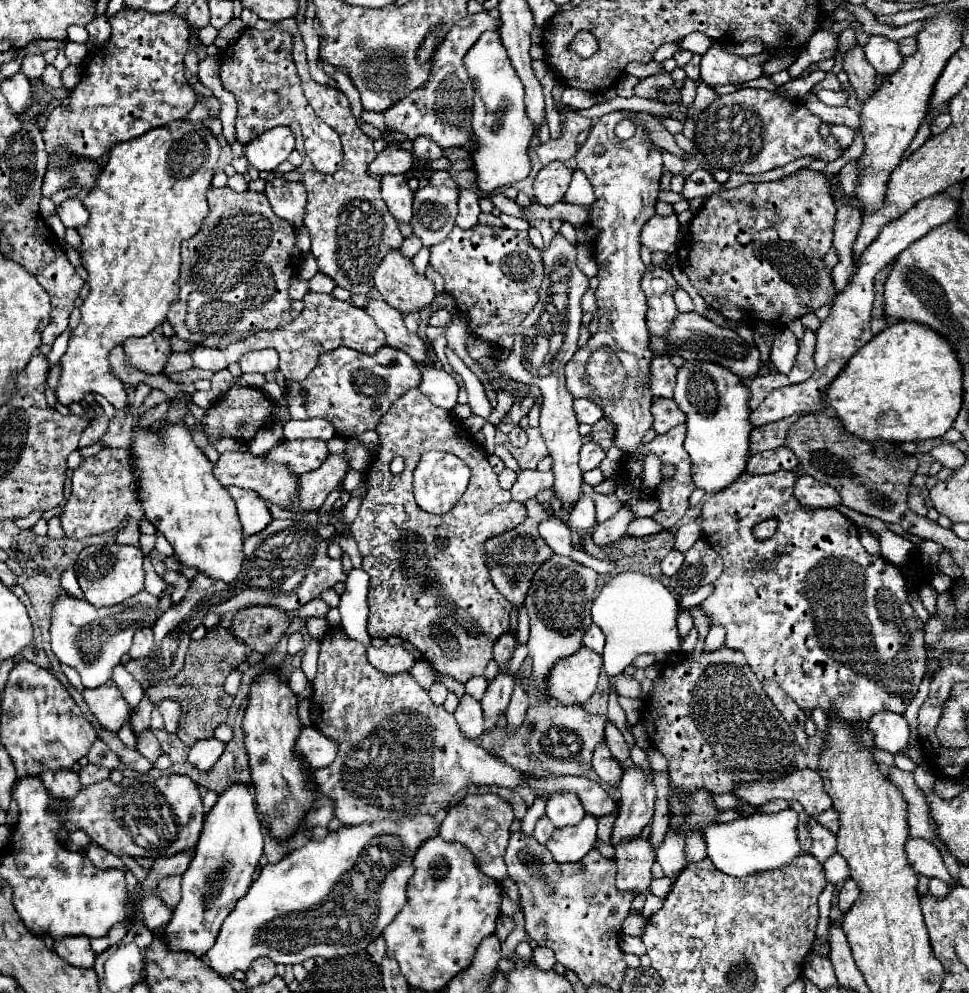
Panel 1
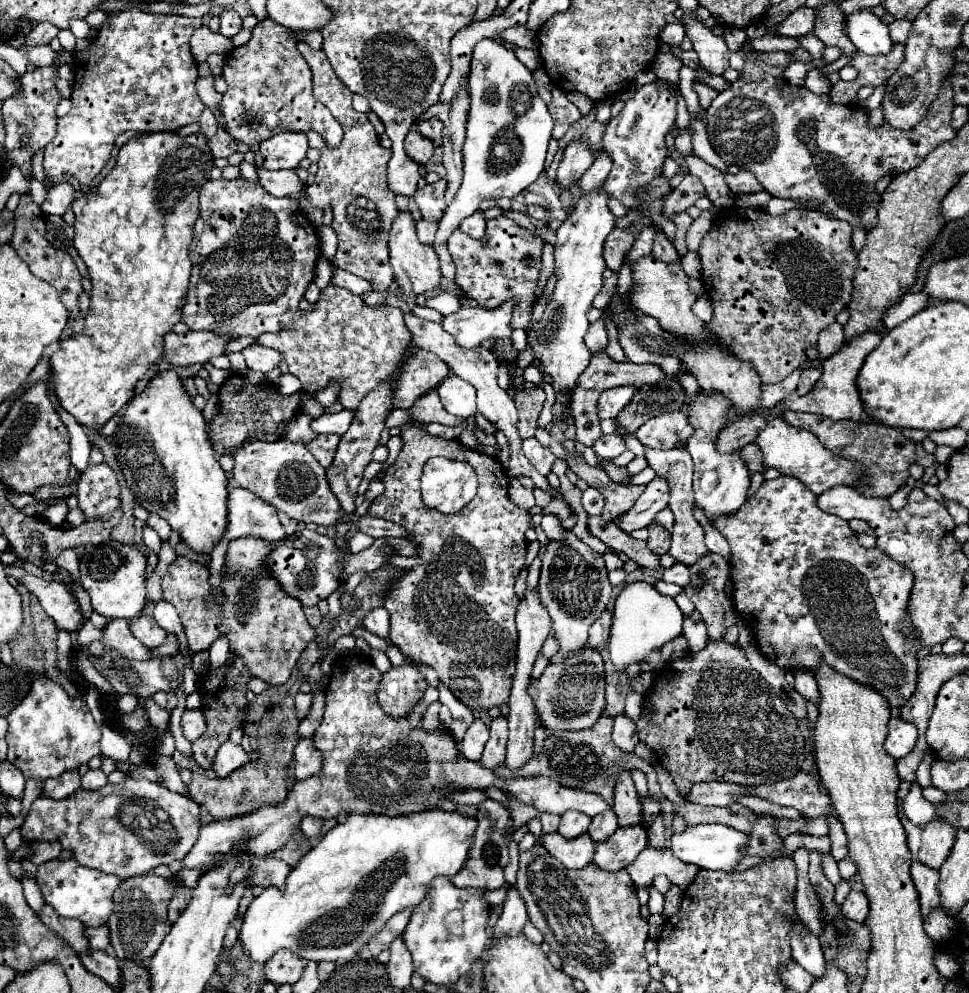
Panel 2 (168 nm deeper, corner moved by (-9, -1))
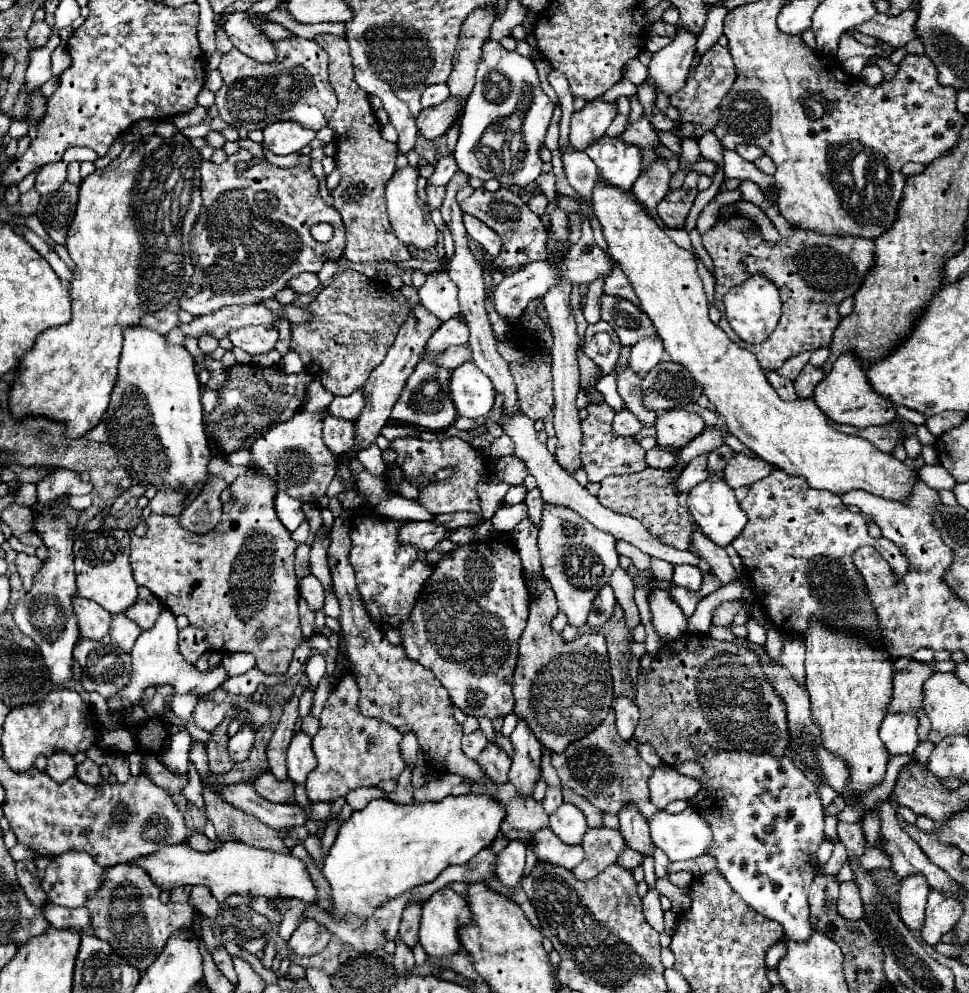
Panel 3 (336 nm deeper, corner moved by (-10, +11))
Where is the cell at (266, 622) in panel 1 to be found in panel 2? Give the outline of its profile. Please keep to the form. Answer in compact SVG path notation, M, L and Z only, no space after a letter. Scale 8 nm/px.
M239 537L229 541L225 555L225 571L221 579L223 605L215 603L215 595L209 585L209 567L187 557L177 555L161 579L163 599L171 603L187 633L189 651L207 651L217 637L227 637L231 653L245 661L245 667L253 677L263 679L267 685L283 685L289 681L301 653L315 639L315 629L307 623L303 605L295 597L287 595L279 581L271 575L267 555L273 551L273 543L259 537Z

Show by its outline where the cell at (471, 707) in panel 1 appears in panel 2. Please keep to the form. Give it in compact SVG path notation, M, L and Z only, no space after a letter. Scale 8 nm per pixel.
M475 719L465 733L465 739L459 745L463 757L469 761L479 761L487 739L489 739L489 727L481 719Z

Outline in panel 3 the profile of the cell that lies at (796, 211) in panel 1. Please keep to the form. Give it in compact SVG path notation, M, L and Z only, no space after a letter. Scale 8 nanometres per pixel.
M738 215L716 221L716 225L702 235L702 243L714 261L714 277L716 277L714 299L722 313L724 313L722 301L724 295L730 291L730 287L744 283L756 273L762 273L780 291L782 315L778 327L764 343L750 345L742 341L730 327L728 319L726 317L720 319L720 327L726 331L726 335L738 339L742 347L752 351L758 357L760 367L764 371L776 371L790 357L828 345L832 341L834 329L840 323L838 305L858 291L870 269L870 263L874 261L872 239L854 237L846 233L826 235L802 227L792 227L790 237L772 243L760 235L760 231L754 227L750 219Z

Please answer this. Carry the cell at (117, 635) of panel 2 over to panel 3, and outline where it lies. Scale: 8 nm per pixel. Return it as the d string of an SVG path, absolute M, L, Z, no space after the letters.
M164 609L158 617L158 633L140 633L138 641L134 643L131 651L132 672L130 681L119 696L121 698L129 698L132 705L138 705L142 698L144 687L150 685L160 685L160 683L168 683L172 685L174 693L188 693L188 691L196 691L198 695L202 693L210 693L214 691L218 685L222 685L228 675L222 667L216 669L208 669L208 671L198 671L194 665L186 663L184 657L178 653L178 629L176 629L176 617Z

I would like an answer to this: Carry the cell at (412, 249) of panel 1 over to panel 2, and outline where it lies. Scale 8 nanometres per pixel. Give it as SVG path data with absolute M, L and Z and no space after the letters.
M425 219L417 221L417 235L419 235L421 243L433 245L435 233L437 233L437 223L435 223L435 221L425 221Z

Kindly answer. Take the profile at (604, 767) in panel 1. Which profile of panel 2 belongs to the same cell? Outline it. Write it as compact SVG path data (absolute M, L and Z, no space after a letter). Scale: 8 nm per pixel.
M621 773L621 781L617 781L613 811L617 815L619 827L631 827L641 823L641 803L629 773Z

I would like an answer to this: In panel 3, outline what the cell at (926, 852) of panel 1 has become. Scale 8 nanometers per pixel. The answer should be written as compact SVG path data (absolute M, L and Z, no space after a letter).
M910 875L900 881L898 891L898 913L900 919L910 927L910 931L918 933L922 929L922 921L926 917L926 897L930 893L930 887L926 885L926 877L922 875Z

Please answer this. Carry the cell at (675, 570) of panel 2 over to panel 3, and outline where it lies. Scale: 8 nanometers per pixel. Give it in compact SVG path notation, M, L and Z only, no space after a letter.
M674 565L672 581L684 589L698 591L702 585L702 571L694 565Z

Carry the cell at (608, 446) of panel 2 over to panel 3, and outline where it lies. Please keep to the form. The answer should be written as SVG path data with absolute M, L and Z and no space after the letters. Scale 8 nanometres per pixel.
M622 409L616 413L612 423L612 433L616 437L634 437L640 429L642 429L642 423L628 409Z

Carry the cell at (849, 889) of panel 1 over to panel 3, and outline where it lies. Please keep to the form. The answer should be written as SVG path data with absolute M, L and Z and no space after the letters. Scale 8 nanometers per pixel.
M854 881L840 883L840 897L838 897L838 913L846 919L862 919L864 917L864 905L862 897L858 893L858 885Z

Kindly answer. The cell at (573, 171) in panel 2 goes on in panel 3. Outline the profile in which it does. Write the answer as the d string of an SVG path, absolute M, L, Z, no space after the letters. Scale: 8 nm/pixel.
M600 99L588 101L588 105L582 111L576 111L572 115L570 149L584 151L586 145L600 141L600 137L606 135L606 129L612 123L614 115L616 115L614 103L604 103Z

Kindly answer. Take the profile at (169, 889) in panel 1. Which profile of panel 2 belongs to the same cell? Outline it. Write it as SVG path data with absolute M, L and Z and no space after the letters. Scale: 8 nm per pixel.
M155 873L137 875L121 881L117 891L113 893L113 913L107 921L111 947L117 959L145 965L155 955L155 951L171 931L171 921L167 919L167 905L175 889L177 889L175 879L165 881Z

